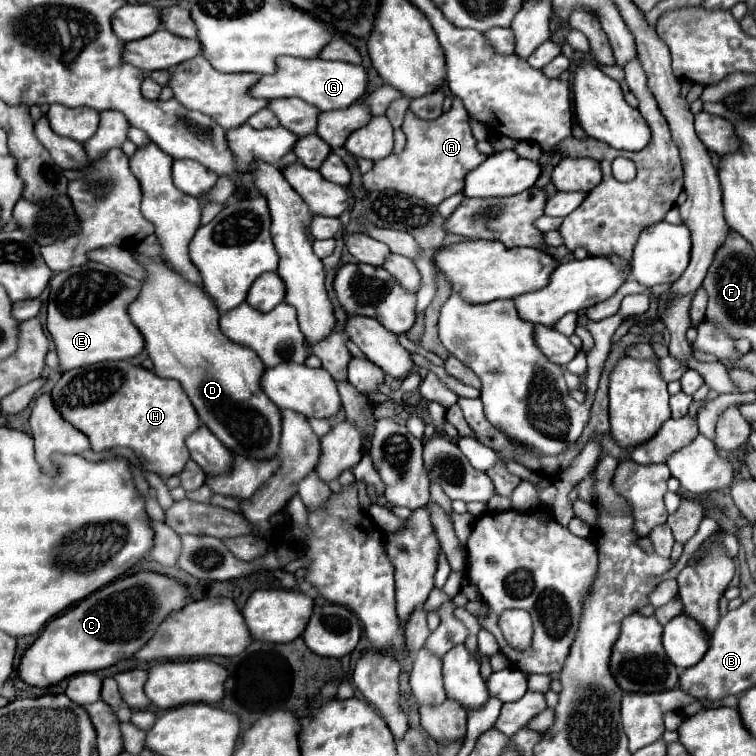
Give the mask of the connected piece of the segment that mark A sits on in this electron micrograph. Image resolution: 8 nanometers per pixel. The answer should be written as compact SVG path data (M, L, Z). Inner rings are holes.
M454 98L452 108L438 116L436 120L422 120L408 110L404 116L402 130L408 140L406 148L400 154L390 154L378 160L376 166L362 176L364 188L368 190L392 188L408 196L422 198L424 202L436 206L448 196L462 192L466 174L488 158L486 154L476 150L476 140L468 124L468 112L462 100L458 98Z

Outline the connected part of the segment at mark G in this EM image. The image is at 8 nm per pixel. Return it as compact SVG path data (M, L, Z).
M282 56L278 58L278 70L276 74L262 76L262 80L252 86L250 94L260 94L260 98L272 100L274 98L302 98L308 104L322 108L324 110L338 110L338 108L348 108L354 102L362 100L368 88L368 74L362 66L348 64L348 62L326 62L322 58L312 58L312 60L302 60L302 58L292 58L292 56Z

